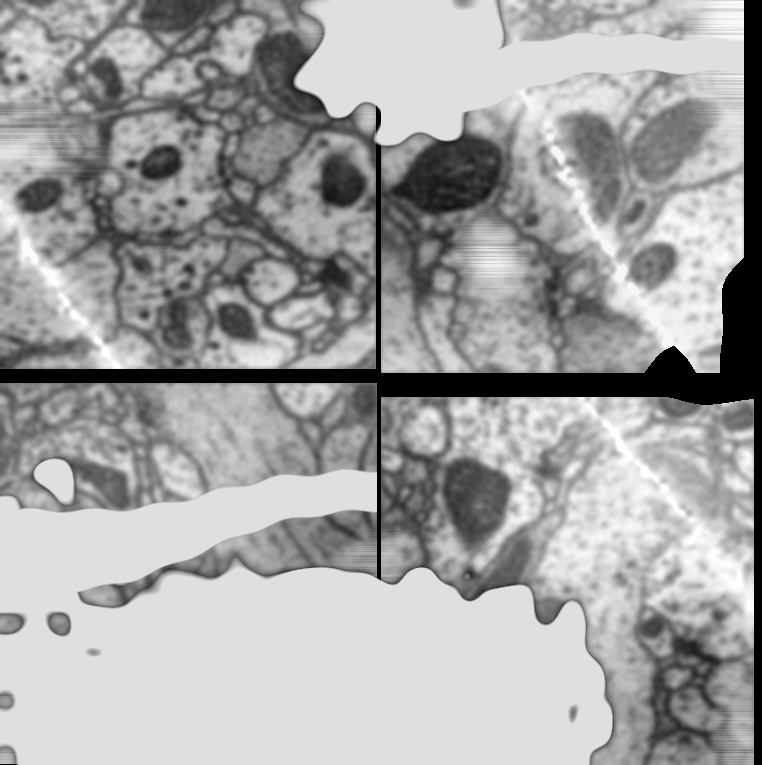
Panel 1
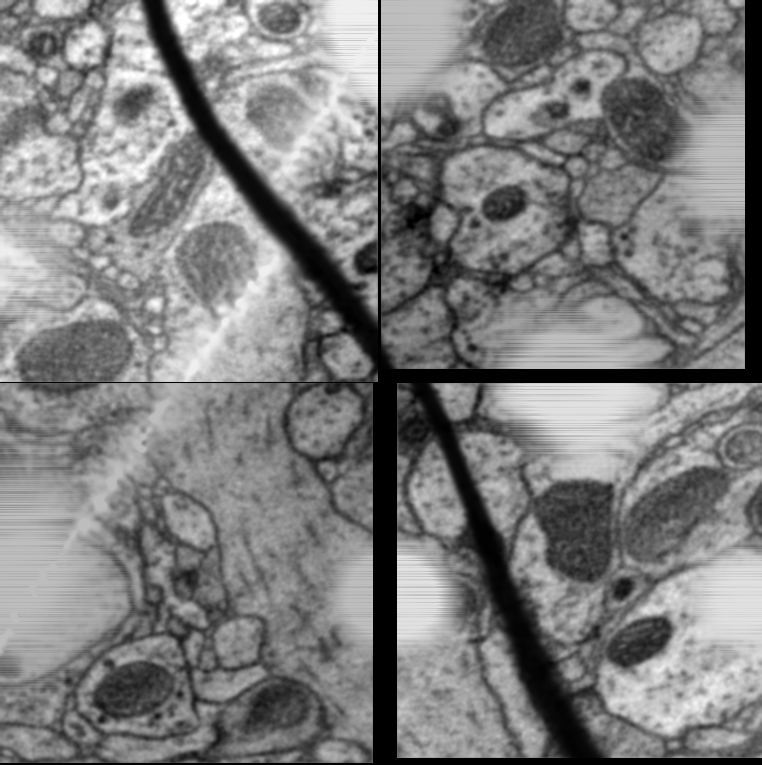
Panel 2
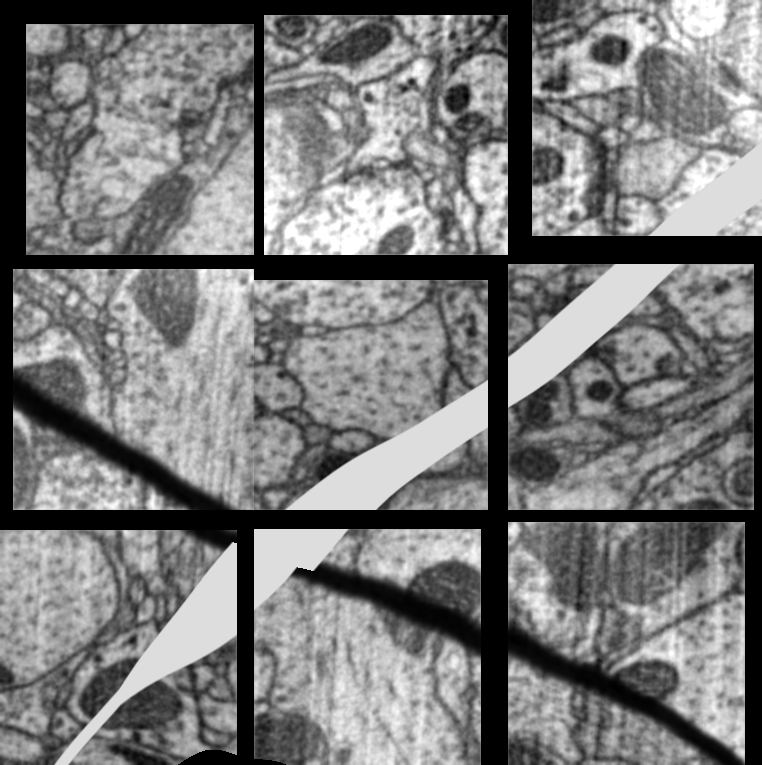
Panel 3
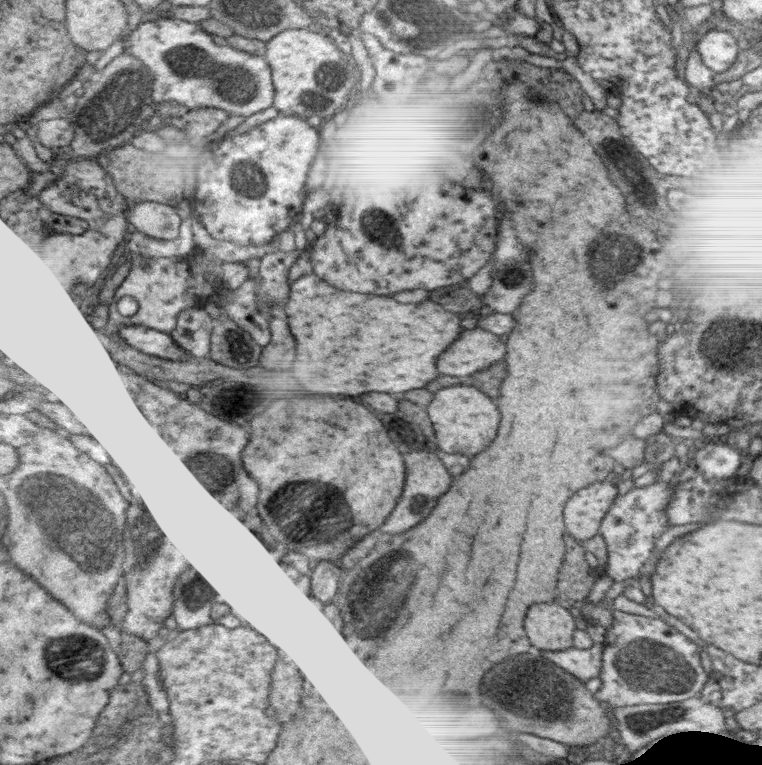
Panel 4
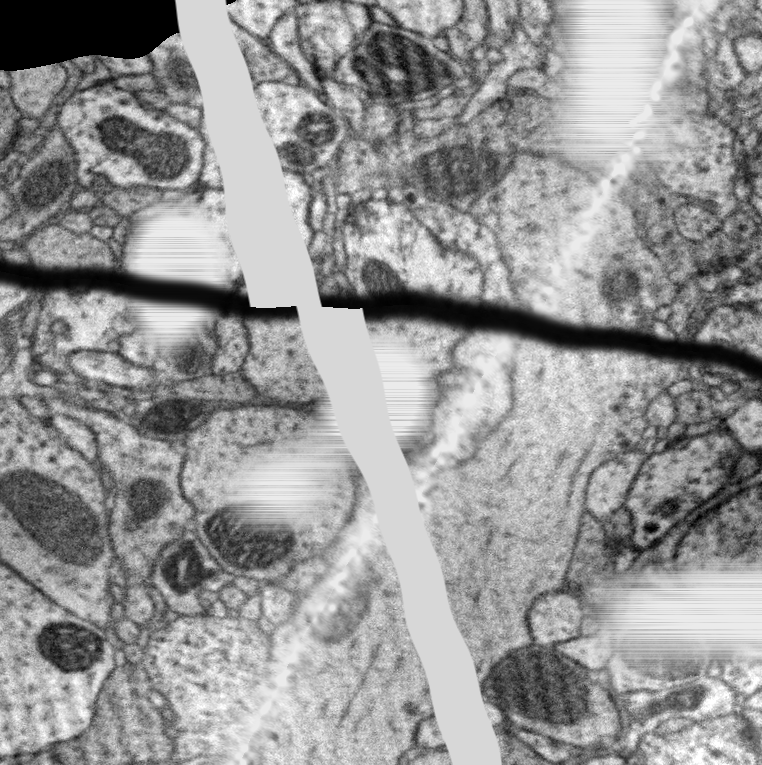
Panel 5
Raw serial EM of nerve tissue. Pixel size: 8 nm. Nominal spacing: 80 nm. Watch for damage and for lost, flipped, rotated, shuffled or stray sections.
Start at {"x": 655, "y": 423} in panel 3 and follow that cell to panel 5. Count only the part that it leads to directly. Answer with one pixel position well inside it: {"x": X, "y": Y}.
{"x": 141, "y": 348}

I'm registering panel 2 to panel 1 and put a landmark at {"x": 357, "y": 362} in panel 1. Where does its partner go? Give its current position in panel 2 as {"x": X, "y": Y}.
{"x": 739, "y": 402}

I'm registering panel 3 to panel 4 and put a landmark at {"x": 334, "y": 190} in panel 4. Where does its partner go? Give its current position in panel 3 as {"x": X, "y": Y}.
{"x": 435, "y": 210}

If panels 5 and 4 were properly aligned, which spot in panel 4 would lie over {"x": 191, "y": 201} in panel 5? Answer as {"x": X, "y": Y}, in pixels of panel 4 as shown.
{"x": 264, "y": 128}

